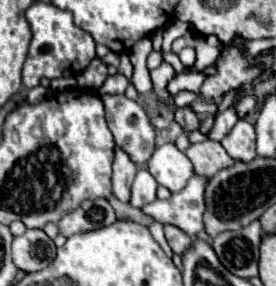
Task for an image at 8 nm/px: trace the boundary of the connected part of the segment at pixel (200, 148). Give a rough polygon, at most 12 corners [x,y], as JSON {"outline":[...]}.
{"outline":[[218,141],[190,143],[194,173],[212,177],[232,165]]}

